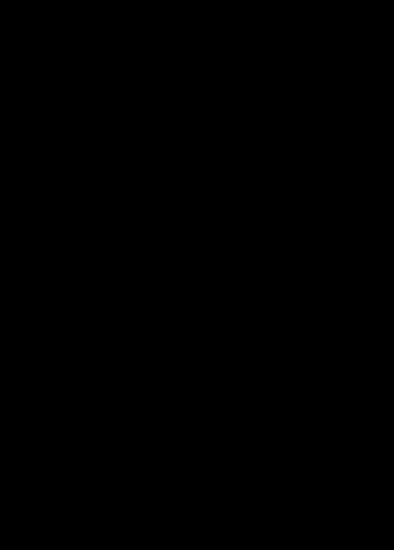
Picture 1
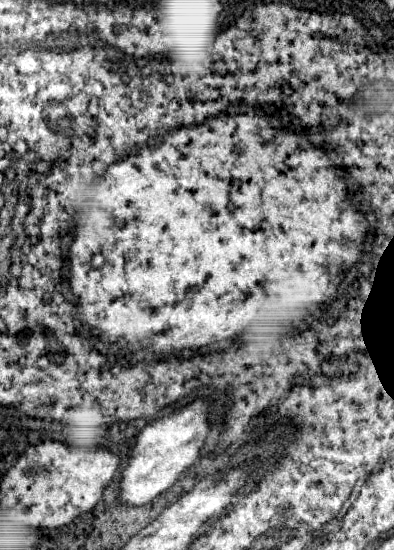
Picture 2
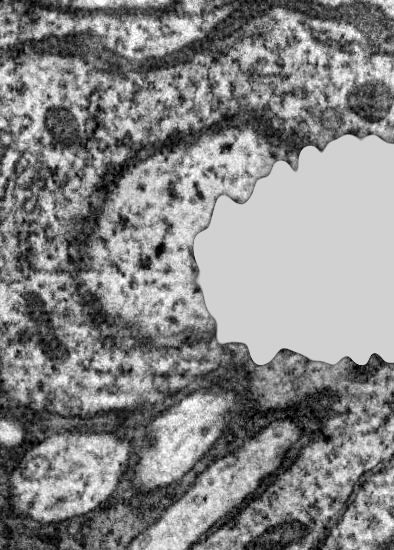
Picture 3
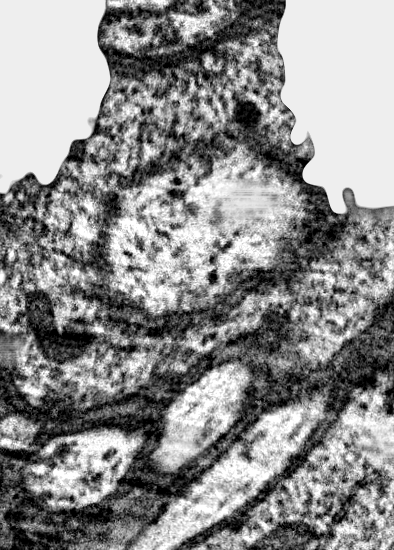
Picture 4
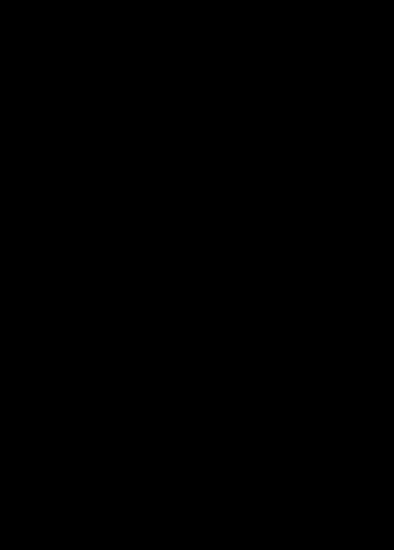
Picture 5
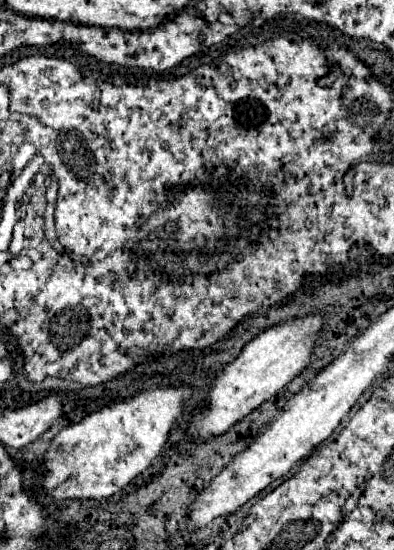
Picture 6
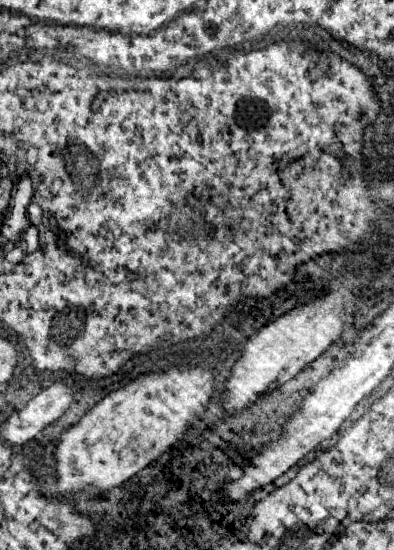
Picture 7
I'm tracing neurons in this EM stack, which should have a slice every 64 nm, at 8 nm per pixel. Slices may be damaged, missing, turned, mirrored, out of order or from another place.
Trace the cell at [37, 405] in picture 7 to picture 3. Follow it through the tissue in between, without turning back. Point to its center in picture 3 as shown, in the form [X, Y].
[3, 433]

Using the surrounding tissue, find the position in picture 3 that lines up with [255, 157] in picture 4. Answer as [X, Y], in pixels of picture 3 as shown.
[257, 155]

